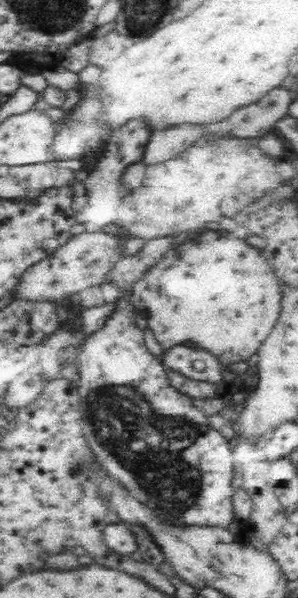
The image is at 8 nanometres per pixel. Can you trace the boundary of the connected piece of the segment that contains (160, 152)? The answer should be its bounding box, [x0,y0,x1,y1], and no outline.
[141,123,210,164]

